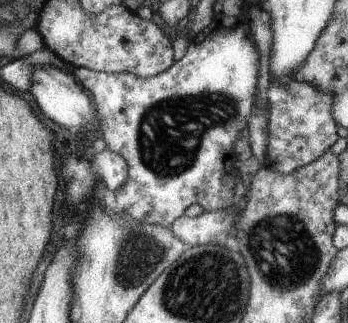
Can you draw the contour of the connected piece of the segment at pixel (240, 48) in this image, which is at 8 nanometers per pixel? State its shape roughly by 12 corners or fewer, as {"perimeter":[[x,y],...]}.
{"perimeter":[[247,23],[163,73],[75,68],[126,159],[115,216],[236,204],[258,91]]}

